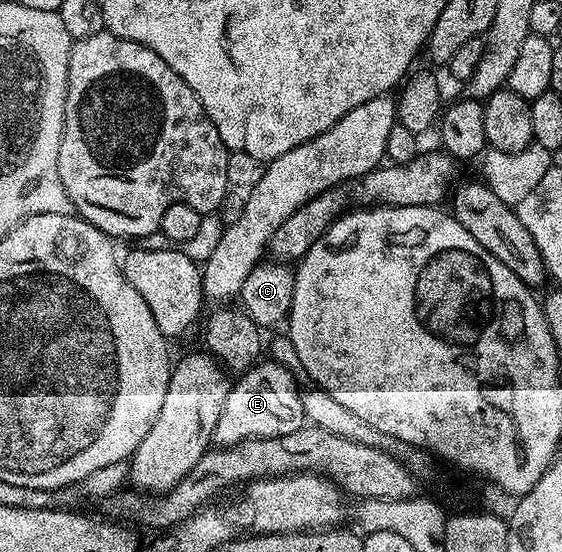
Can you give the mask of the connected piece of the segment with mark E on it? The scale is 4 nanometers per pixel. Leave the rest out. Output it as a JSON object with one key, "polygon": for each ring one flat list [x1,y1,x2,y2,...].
{"polygon":[[260,361,238,375,236,382,239,383,228,389,221,416,217,419,214,441,220,447,236,446,250,438,280,438,303,429,301,386,281,363]]}

